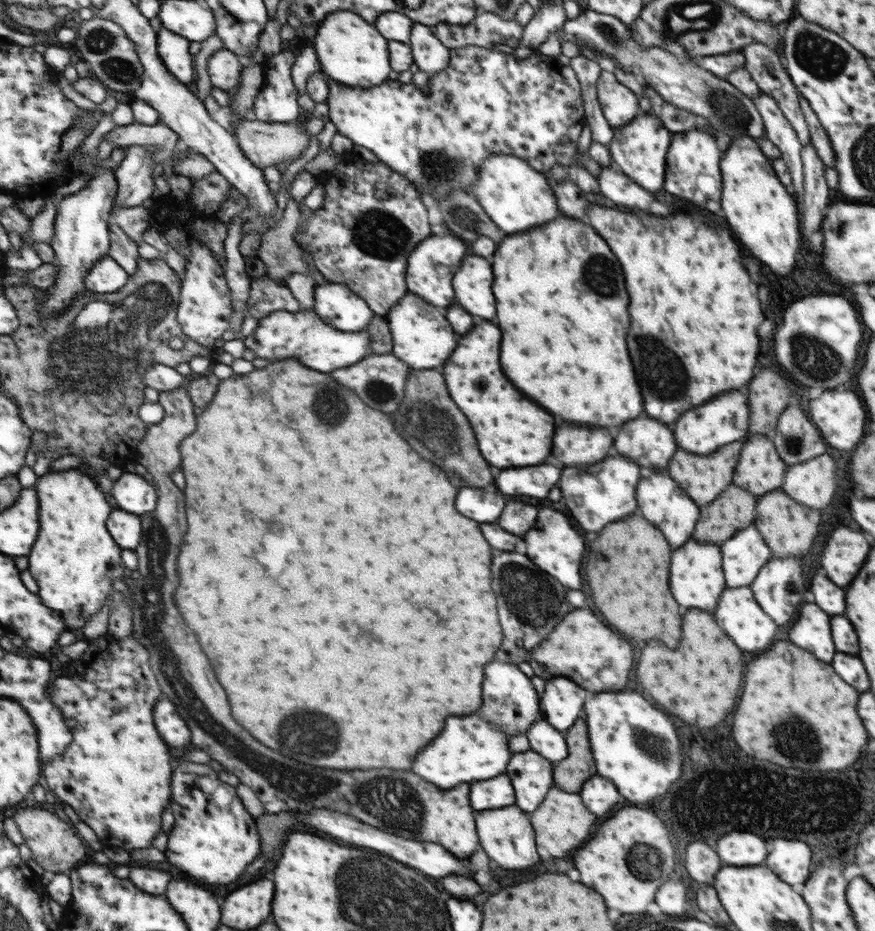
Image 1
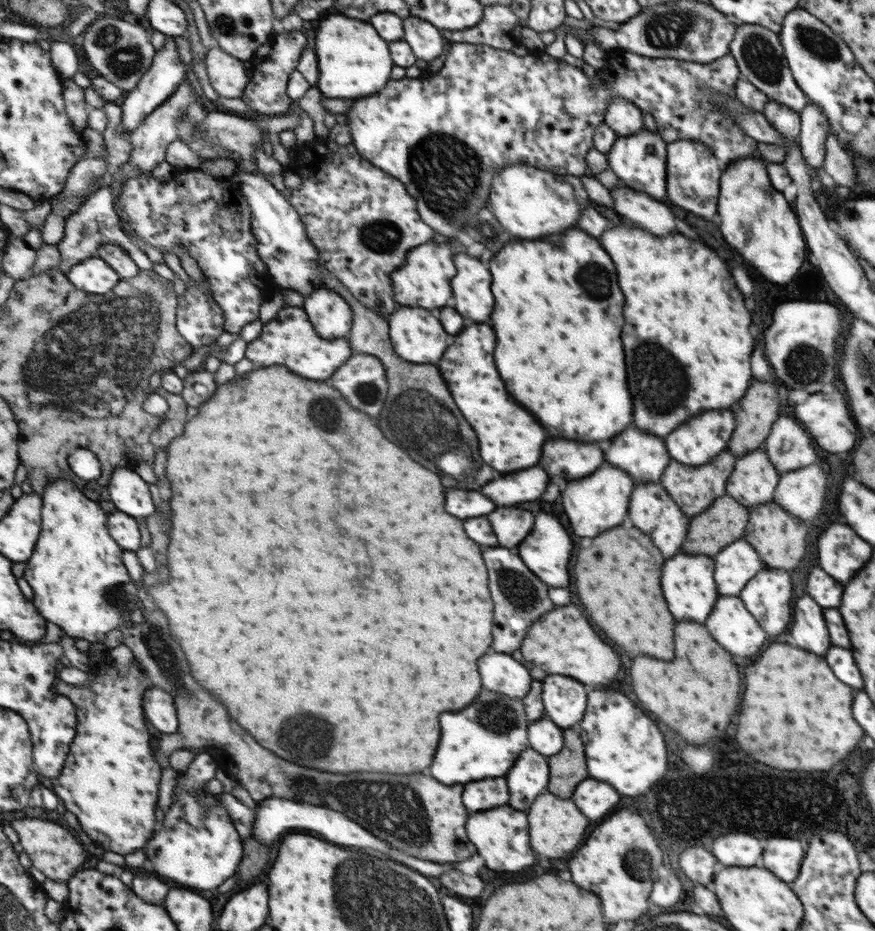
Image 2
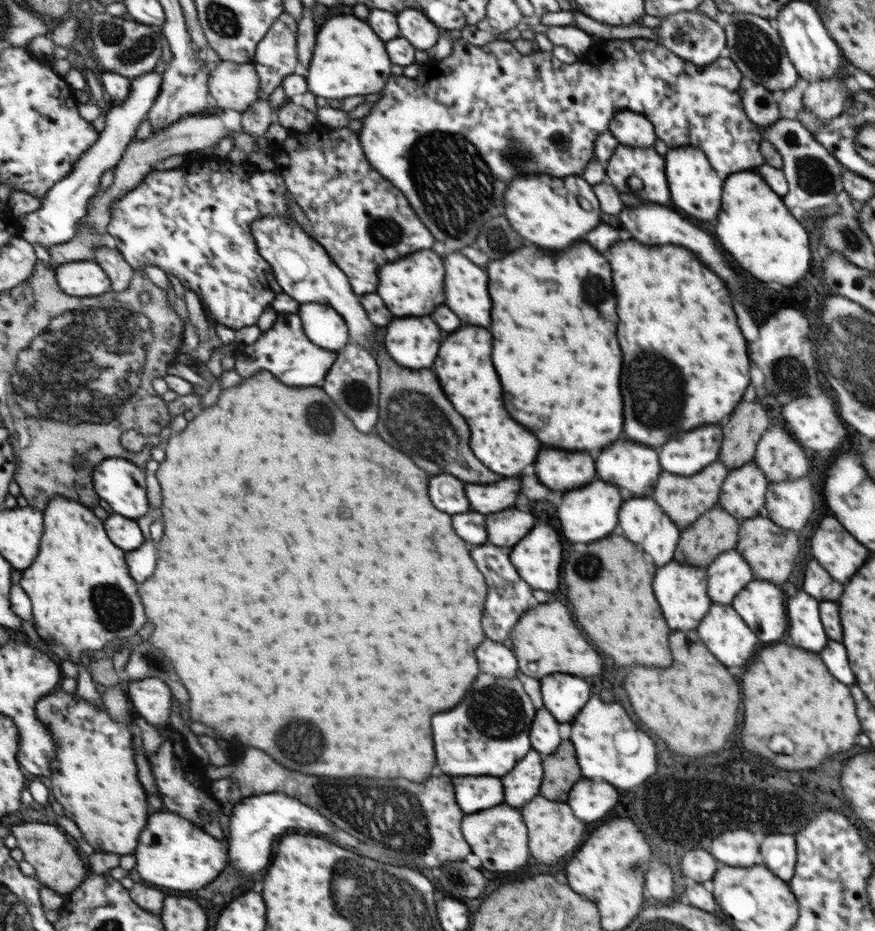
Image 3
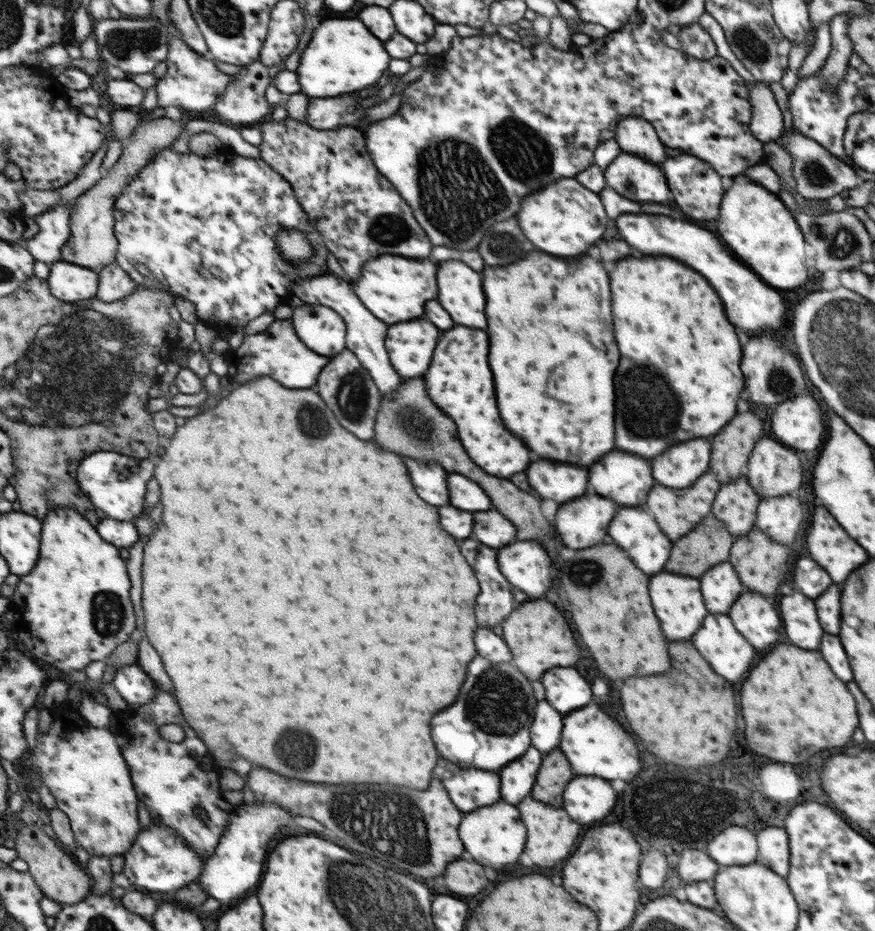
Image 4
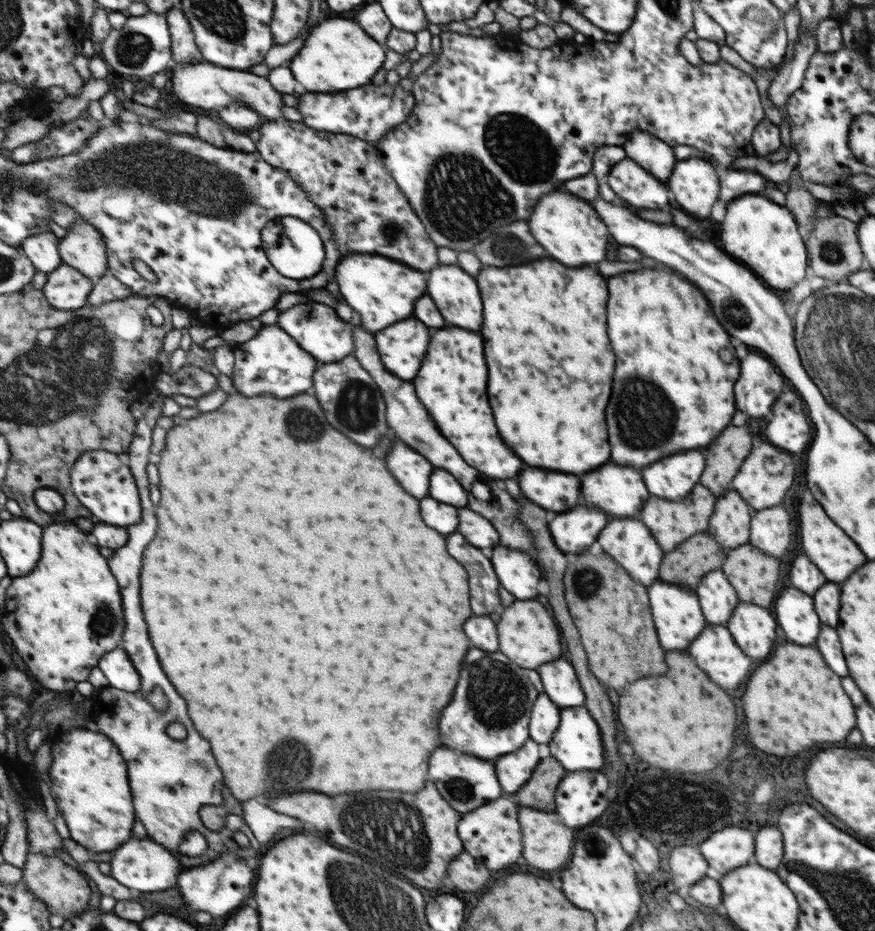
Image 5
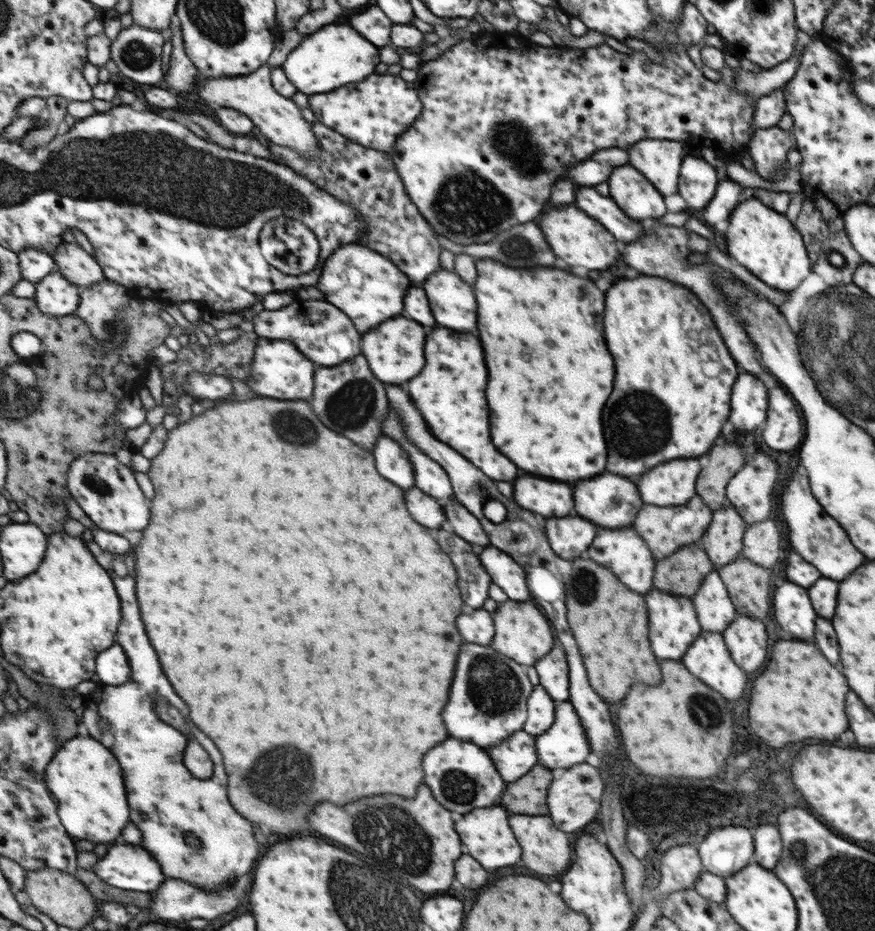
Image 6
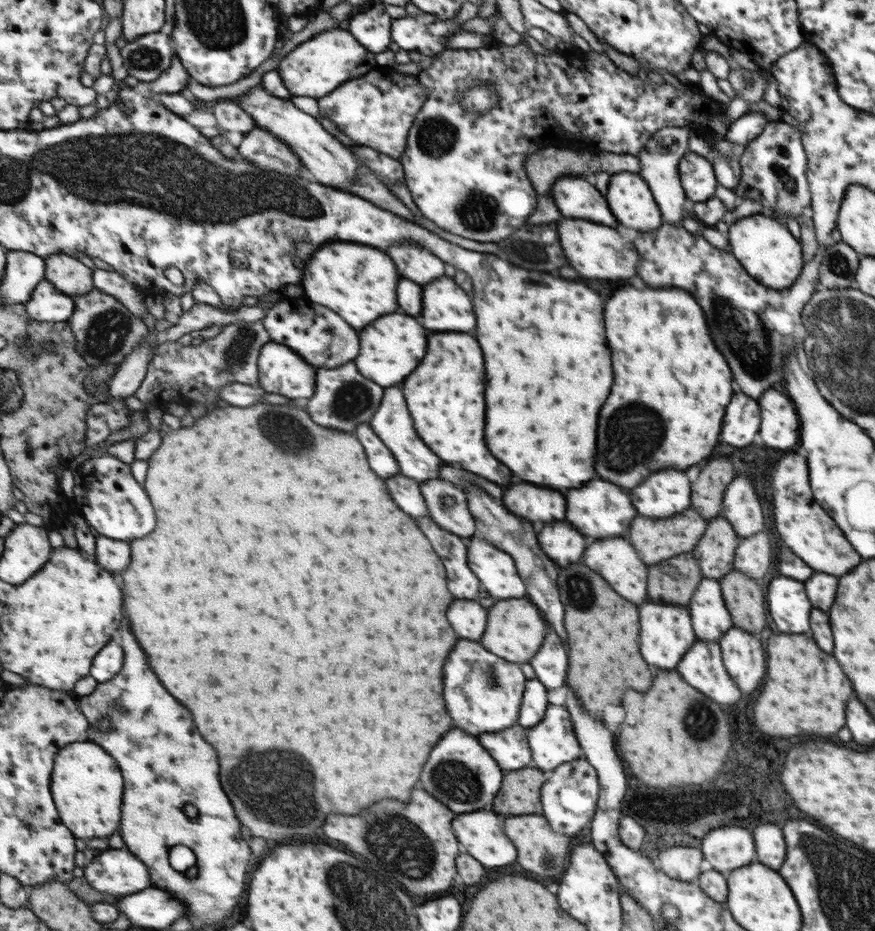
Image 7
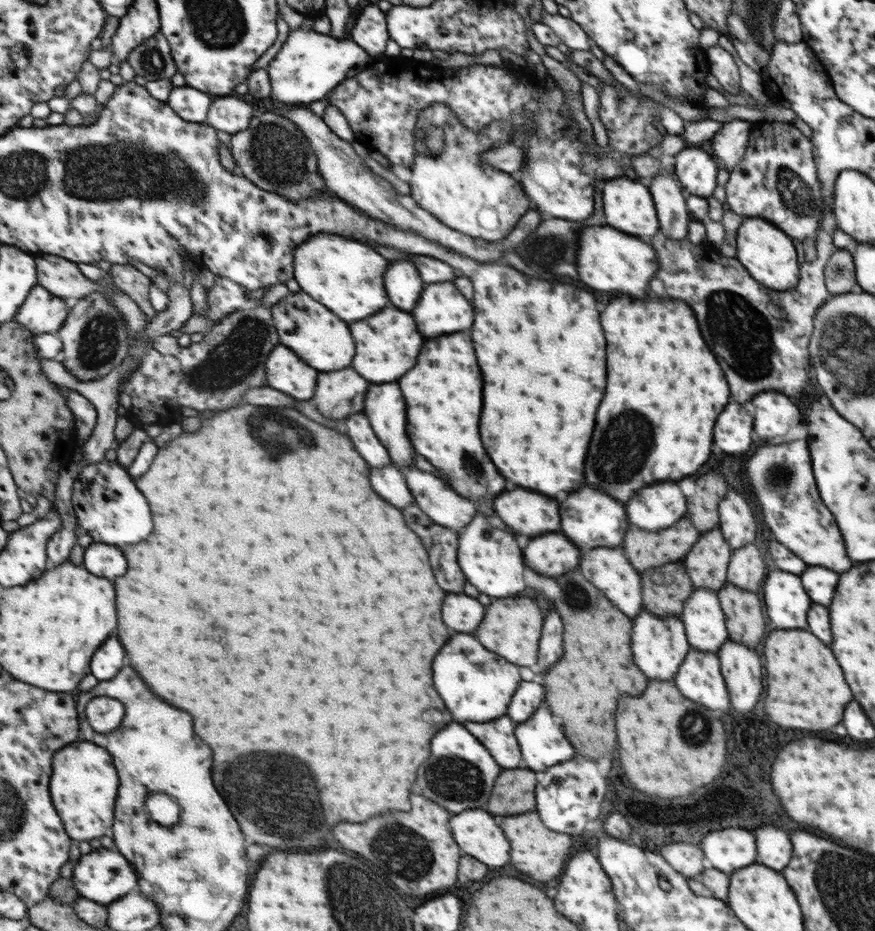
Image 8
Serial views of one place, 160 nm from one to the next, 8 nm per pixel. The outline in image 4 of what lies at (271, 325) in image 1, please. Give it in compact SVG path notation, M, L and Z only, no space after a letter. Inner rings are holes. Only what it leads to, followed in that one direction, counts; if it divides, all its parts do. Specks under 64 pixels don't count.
M277 319L265 332L247 335L243 343L234 350L236 363L230 377L234 381L251 382L262 376L273 376L285 388L315 388L322 370L330 364L330 357L311 350L295 332L294 321Z

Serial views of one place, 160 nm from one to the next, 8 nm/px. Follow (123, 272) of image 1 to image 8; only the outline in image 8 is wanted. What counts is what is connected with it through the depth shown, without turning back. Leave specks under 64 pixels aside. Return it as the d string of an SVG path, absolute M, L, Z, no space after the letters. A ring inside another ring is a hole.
M41 285L29 293L15 320L33 337L41 334L58 334L70 315L72 302L55 296Z

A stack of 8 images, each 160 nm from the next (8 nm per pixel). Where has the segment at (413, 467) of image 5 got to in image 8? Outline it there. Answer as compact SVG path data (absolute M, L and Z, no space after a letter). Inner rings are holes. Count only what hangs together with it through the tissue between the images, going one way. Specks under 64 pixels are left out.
M355 414L345 420L348 426L348 435L354 442L361 456L375 468L385 468L392 464L390 452L386 445L374 432L370 417L365 414Z

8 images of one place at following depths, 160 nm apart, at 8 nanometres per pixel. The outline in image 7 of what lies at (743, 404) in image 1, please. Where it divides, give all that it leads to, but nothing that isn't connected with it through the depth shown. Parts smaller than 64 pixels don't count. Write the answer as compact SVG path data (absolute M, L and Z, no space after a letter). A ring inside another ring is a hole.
M667 470L647 476L639 488L631 488L637 514L655 519L678 515L689 506L689 482L685 472Z

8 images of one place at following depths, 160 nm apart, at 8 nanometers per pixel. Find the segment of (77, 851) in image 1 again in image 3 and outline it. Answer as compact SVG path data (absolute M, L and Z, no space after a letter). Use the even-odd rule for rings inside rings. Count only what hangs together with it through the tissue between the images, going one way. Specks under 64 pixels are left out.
M26 823L12 826L11 829L17 847L24 854L24 859L37 869L37 878L43 885L66 897L82 886L87 876L85 862L81 860L77 848L69 842L67 834L63 834L57 825Z

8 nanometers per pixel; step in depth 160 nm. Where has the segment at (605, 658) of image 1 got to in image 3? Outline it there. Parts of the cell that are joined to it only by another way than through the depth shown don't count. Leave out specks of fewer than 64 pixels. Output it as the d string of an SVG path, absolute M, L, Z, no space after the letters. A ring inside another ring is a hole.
M561 602L537 604L515 624L515 632L511 632L511 646L515 648L515 656L519 656L519 672L539 680L542 676L555 672L571 672L573 676L595 676L603 668L601 656L587 644L581 630L571 620L569 610Z

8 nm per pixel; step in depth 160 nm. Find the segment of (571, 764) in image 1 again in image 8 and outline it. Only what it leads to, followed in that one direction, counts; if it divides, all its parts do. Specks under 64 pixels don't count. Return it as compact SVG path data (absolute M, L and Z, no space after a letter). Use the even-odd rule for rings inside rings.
M505 770L503 776L495 780L495 792L487 804L487 812L511 816L527 810L535 810L535 784L538 784L536 772L532 770ZM505 800L505 806L503 806Z

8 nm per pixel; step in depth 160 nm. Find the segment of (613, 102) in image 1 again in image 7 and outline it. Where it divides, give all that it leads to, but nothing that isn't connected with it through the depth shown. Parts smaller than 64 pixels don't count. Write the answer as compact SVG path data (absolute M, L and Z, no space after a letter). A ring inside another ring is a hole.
M665 127L655 131L650 136L649 142L645 144L641 151L636 154L639 159L638 174L642 175L647 184L651 184L651 192L655 192L655 200L657 200L658 208L662 211L665 223L679 225L683 220L683 196L684 188L679 186L677 178L677 167L688 151L687 137L689 129L686 127Z

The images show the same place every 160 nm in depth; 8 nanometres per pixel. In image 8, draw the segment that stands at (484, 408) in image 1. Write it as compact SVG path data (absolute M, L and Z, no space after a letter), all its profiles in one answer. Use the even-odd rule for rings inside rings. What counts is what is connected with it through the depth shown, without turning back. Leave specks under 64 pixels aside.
M455 332L455 336L439 336L427 340L427 344L423 344L423 352L419 352L419 364L415 364L415 368L411 368L411 372L407 372L403 380L397 380L397 384L405 400L405 428L415 452L421 454L427 462L431 462L439 472L447 475L448 479L443 480L457 495L470 500L470 496L499 494L505 486L503 476L499 476L499 472L487 458L477 432L481 414L481 372L475 364L469 334Z

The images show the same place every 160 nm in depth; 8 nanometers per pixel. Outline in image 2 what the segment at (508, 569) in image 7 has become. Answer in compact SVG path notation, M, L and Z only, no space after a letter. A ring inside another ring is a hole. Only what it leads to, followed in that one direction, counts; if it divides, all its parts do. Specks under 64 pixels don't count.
M539 512L535 516L535 524L529 532L529 536L519 544L519 556L523 556L523 564L527 564L530 572L539 576L547 586L551 588L565 588L569 584L569 574L567 574L567 564L569 564L569 552L573 544L569 540L569 534L565 528L559 524L559 520L551 514Z

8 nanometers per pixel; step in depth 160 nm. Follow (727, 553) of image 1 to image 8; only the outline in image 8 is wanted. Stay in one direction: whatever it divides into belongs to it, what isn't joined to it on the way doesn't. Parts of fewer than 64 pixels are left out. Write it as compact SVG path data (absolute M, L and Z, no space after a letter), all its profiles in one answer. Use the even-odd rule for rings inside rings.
M694 589L678 616L685 625L691 649L717 653L728 639L716 591Z

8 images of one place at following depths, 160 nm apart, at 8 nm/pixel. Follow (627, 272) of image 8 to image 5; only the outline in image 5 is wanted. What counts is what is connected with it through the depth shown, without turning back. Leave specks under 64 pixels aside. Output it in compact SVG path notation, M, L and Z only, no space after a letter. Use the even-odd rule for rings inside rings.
M549 192L547 196L543 196L543 200L539 200L539 208L535 208L535 216L527 220L527 226L535 242L543 246L543 250L561 264L595 264L605 256L607 228L599 220L593 206L573 194Z

